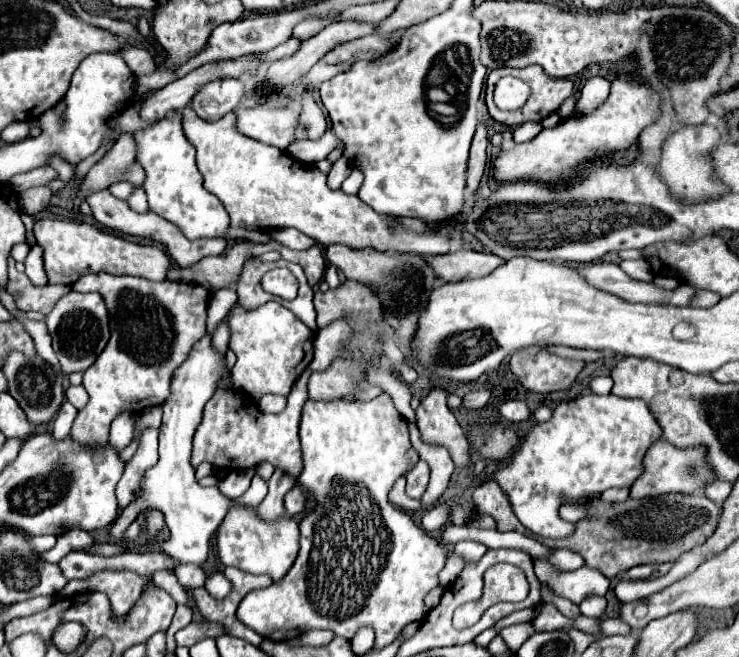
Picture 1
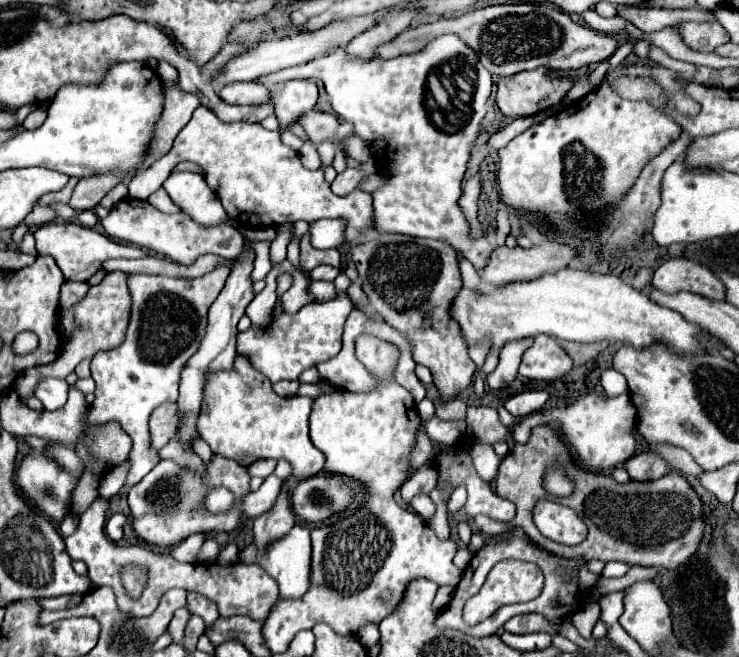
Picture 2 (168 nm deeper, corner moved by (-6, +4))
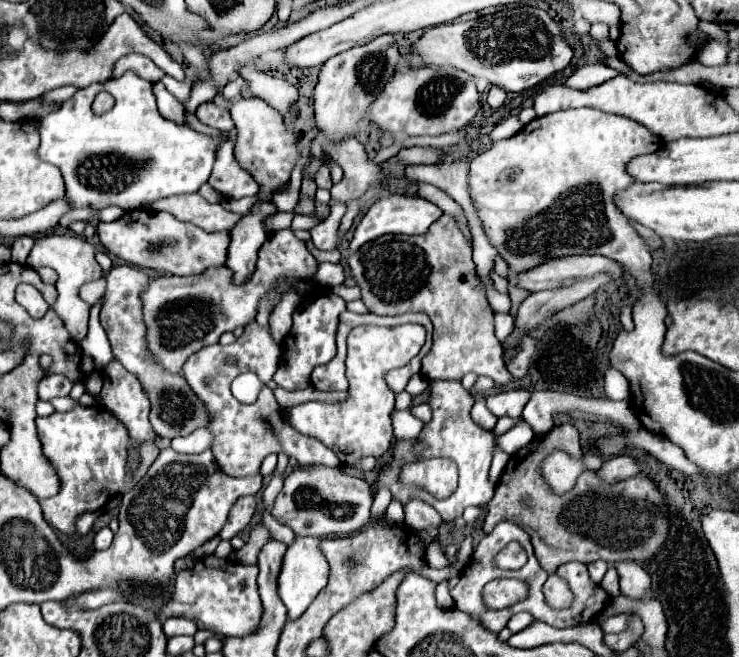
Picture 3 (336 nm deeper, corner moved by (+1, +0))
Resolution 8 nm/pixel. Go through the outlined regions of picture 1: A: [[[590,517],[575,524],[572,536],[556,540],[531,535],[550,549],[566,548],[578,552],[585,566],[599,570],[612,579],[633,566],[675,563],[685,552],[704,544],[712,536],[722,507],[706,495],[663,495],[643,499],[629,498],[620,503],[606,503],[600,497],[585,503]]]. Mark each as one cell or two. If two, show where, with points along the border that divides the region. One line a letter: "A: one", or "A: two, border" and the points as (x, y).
A: one

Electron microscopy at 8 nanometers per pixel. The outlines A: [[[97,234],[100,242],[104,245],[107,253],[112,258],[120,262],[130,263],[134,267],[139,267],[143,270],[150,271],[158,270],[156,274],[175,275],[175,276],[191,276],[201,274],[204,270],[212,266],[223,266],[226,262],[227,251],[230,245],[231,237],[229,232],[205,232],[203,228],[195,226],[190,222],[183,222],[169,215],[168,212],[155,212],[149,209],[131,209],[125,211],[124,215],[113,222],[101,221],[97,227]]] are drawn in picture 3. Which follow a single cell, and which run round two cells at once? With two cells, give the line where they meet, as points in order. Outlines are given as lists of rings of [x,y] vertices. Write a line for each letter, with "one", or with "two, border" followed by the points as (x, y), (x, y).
A: one

